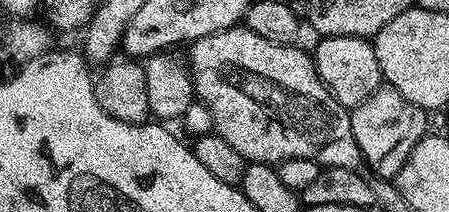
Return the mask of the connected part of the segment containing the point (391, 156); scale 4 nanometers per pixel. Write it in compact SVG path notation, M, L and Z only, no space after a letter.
M380 87L371 97L364 99L364 103L353 106L350 109L352 135L356 139L356 147L360 147L362 152L365 168L367 170L370 168L375 173L373 176L378 179L397 178L404 163L408 163L408 155L412 155L416 143L420 143L420 139L427 136L426 117L428 117L427 110L416 107L416 103L408 103L408 99L400 95L400 91L389 87Z

